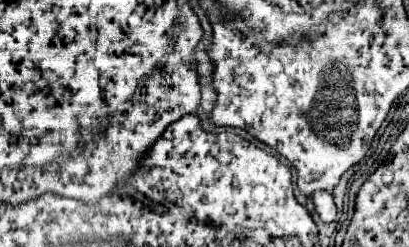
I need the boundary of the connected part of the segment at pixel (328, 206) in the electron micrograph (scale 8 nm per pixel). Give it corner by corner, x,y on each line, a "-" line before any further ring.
315,191
315,193
313,193
313,203
315,203
315,209
317,209
319,217
321,217
325,223
335,221
335,217
337,217
337,207
335,207
335,201
333,201
331,191

